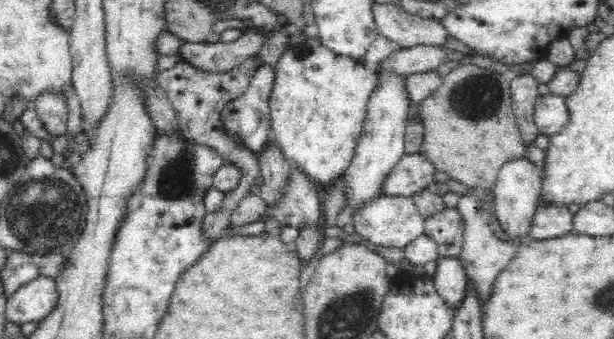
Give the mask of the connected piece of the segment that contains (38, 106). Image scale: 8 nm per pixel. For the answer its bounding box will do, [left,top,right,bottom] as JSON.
[32,90,68,136]

